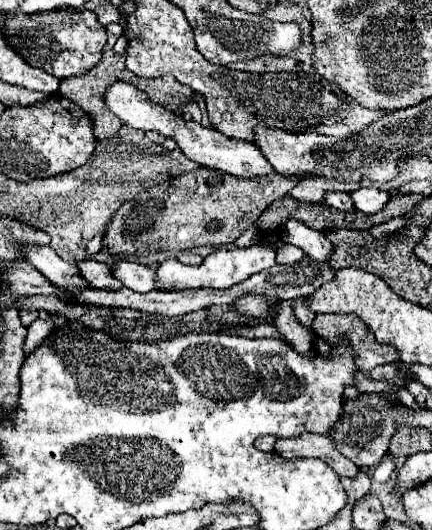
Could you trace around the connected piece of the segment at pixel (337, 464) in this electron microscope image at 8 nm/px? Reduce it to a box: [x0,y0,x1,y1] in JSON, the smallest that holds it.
[276,433,360,477]

